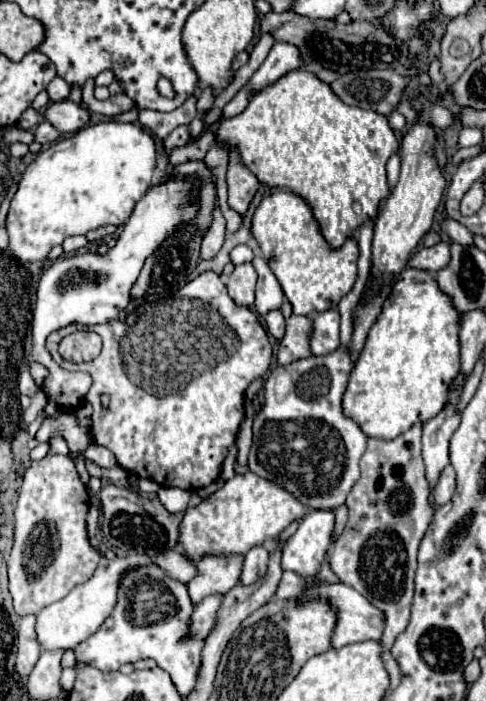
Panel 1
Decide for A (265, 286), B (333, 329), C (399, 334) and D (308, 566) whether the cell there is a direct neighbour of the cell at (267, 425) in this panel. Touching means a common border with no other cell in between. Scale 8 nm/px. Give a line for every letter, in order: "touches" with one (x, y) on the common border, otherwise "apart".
A: apart
B: touches (327, 353)
C: touches (341, 405)
D: touches (321, 509)

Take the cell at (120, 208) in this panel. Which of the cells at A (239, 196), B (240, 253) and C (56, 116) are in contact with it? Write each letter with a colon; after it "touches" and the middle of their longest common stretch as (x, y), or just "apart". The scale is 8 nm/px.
A: apart
B: apart
C: touches (77, 131)

